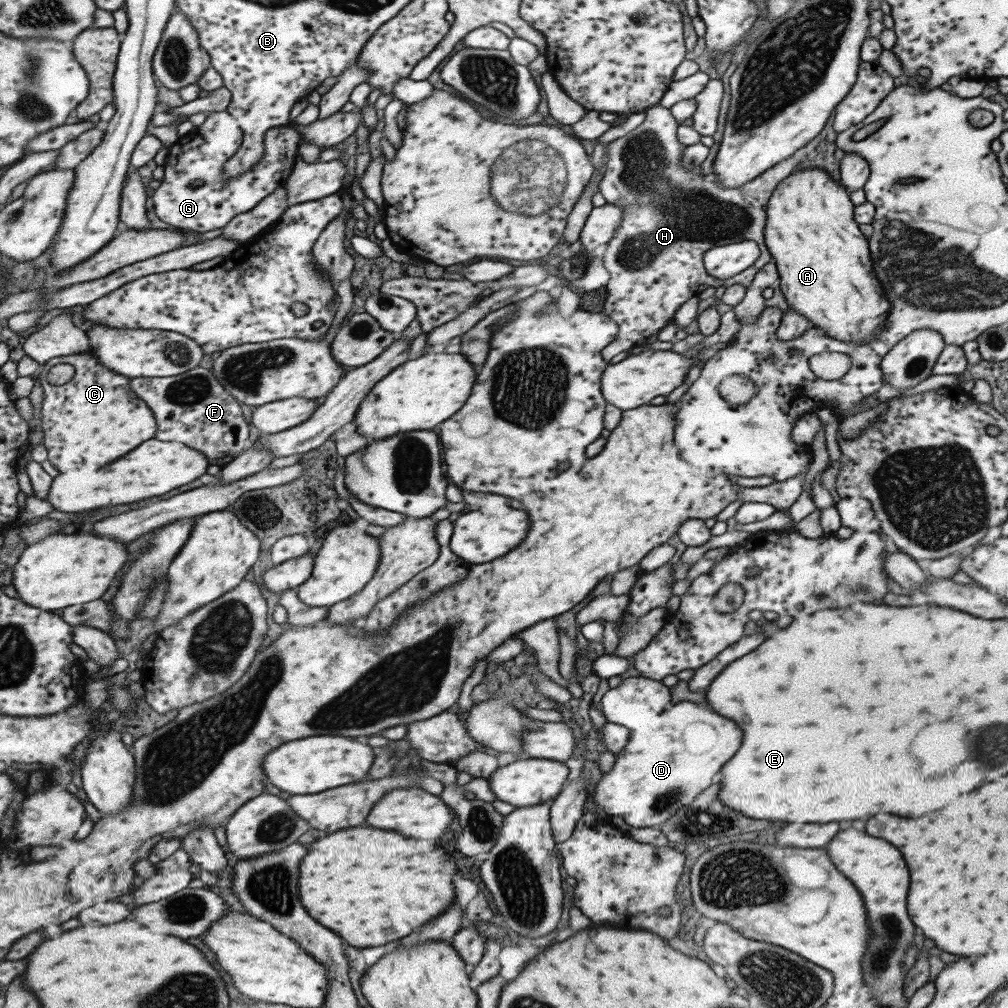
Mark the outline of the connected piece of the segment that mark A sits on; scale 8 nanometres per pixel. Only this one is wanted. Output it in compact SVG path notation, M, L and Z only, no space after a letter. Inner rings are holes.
M821 168L797 170L779 182L769 195L765 205L764 242L775 263L786 304L810 320L813 327L821 329L825 336L856 346L876 339L874 336L882 329L889 306L873 276L869 245L852 217L853 207L846 188L839 181L831 180Z

